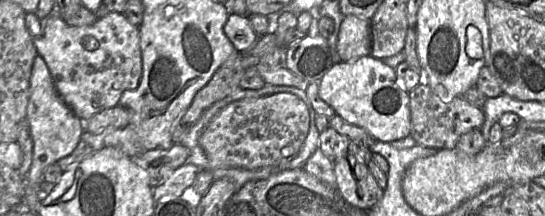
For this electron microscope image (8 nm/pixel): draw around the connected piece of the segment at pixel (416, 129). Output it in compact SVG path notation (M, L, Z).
M426 83L418 84L408 93L411 118L410 135L419 145L435 149L455 148L461 135L473 129L481 129L485 122L482 108L472 105L462 97L455 97L450 102L444 102Z

